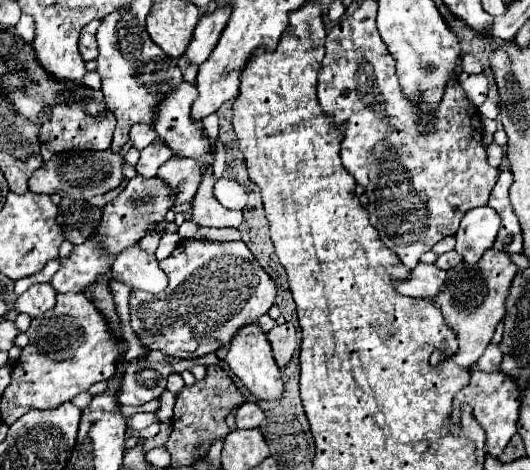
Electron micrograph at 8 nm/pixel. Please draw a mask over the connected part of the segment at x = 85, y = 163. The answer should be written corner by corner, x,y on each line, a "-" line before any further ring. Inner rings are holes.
84,150
84,152
62,152
54,154
48,162
44,162
28,180
30,192
36,194
60,194
74,196
74,200
90,200
94,196
106,194
116,188
122,180
122,156
112,150

